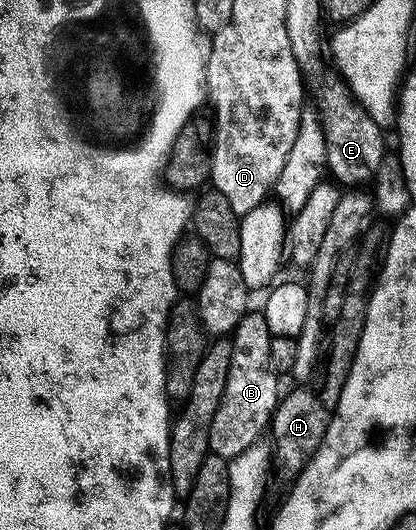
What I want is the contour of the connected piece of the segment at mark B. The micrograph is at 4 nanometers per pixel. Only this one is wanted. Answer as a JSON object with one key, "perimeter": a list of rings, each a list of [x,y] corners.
{"perimeter":[[[250,310],[231,333],[233,352],[231,353],[231,369],[227,373],[227,389],[223,389],[223,401],[219,401],[219,409],[215,409],[215,421],[211,421],[209,434],[209,449],[212,454],[223,457],[226,461],[233,459],[239,453],[251,449],[262,438],[261,433],[270,426],[273,412],[277,410],[279,394],[277,395],[278,372],[273,369],[271,361],[271,341],[273,334],[267,329],[267,321],[260,310]]]}

